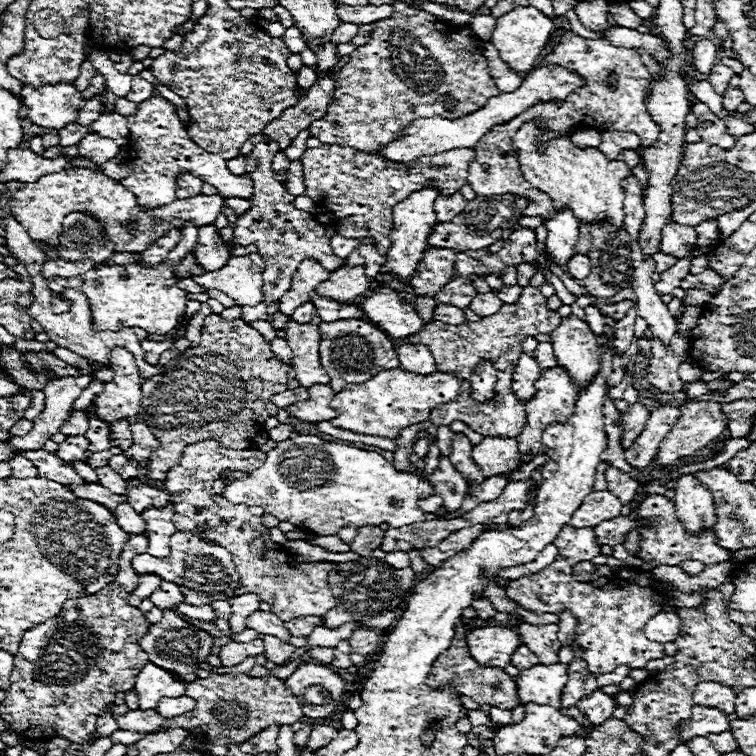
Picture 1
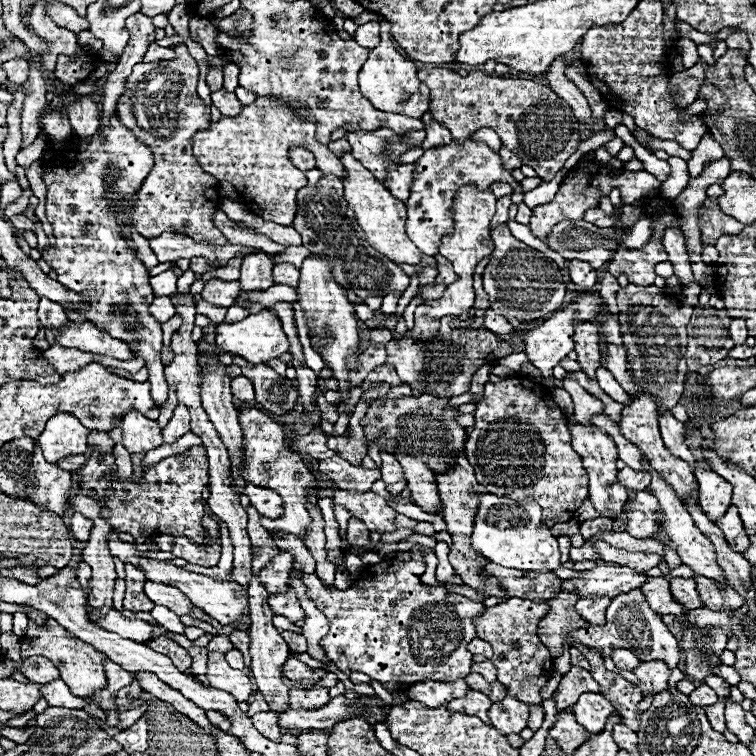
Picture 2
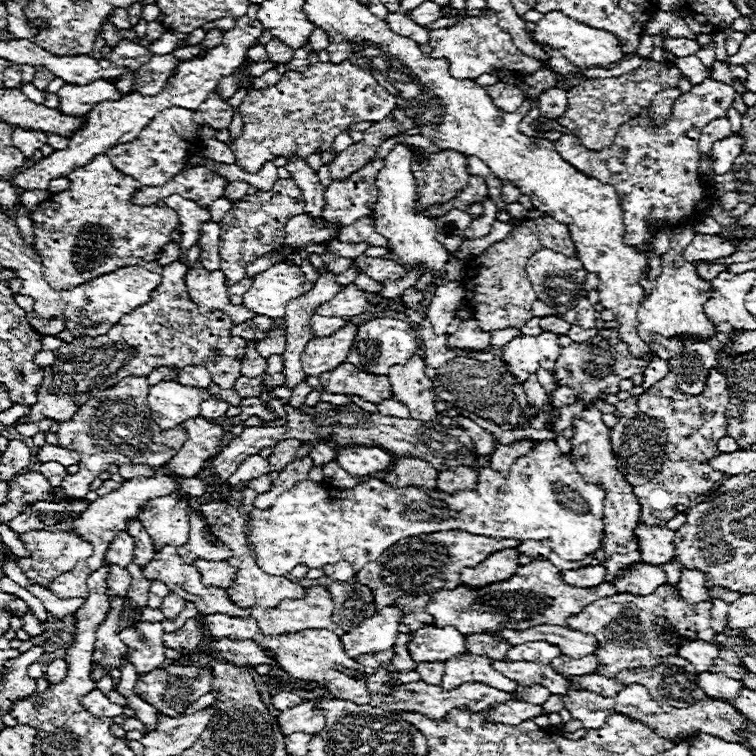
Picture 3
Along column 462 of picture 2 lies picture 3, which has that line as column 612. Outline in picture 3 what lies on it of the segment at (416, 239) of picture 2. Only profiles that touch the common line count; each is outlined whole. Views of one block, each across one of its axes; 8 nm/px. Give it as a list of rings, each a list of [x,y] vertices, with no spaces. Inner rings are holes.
[[[706,78],[676,100],[666,126],[654,126],[650,114],[644,112],[632,124],[620,126],[616,140],[608,148],[588,150],[580,138],[572,134],[562,134],[554,142],[554,148],[574,168],[580,168],[580,172],[588,172],[588,176],[596,176],[596,180],[604,180],[616,188],[620,206],[624,208],[624,242],[640,246],[652,236],[648,232],[650,222],[656,222],[660,228],[676,228],[682,218],[696,216],[696,204],[710,194],[710,188],[698,174],[698,138],[710,120],[726,116],[726,108],[730,108],[734,100],[736,90],[732,86]]]

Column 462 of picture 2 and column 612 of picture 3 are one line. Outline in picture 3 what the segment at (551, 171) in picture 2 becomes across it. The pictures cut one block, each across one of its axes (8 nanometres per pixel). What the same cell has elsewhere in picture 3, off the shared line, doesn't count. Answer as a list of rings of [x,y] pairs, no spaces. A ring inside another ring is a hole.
[[[644,60],[644,64],[624,76],[610,78],[584,78],[580,84],[568,90],[568,104],[564,116],[558,120],[564,128],[572,130],[574,136],[580,136],[584,146],[588,148],[606,148],[612,144],[618,128],[632,118],[636,118],[644,108],[650,106],[654,94],[664,88],[678,88],[678,80],[684,74],[664,62]]]

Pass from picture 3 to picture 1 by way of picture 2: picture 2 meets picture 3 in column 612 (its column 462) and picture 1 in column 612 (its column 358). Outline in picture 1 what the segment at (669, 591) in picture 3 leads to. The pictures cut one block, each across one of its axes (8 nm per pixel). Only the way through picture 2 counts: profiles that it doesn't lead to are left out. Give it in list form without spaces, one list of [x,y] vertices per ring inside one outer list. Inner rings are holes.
[[[556,558],[556,562],[552,566],[548,566],[548,568],[544,568],[540,574],[512,580],[508,584],[508,588],[506,588],[506,594],[512,600],[516,600],[522,608],[526,608],[526,610],[530,610],[534,614],[546,614],[546,612],[560,614],[564,610],[572,612],[574,618],[576,618],[576,638],[574,640],[584,648],[584,660],[588,662],[588,670],[592,672],[592,676],[614,672],[622,664],[626,664],[630,668],[646,668],[646,664],[650,660],[664,658],[664,644],[650,642],[644,636],[646,622],[652,616],[656,616],[658,612],[662,612],[664,594],[658,588],[654,588],[654,586],[638,586],[635,582],[626,581],[625,579],[619,579],[617,586],[615,581],[609,581],[602,588],[592,588],[592,584],[574,580],[574,572],[570,572],[570,566],[574,566],[574,564],[568,564],[568,560]]]

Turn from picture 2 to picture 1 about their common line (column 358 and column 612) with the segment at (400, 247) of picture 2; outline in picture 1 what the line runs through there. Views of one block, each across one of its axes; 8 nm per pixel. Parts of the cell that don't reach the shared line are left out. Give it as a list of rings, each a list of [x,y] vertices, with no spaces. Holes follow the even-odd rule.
[[[534,122],[524,124],[520,132],[512,138],[514,148],[518,150],[520,156],[520,168],[526,176],[528,182],[536,184],[536,188],[542,188],[552,202],[554,208],[568,208],[574,218],[578,218],[584,224],[592,224],[594,220],[608,220],[612,226],[618,230],[624,228],[624,212],[622,212],[622,202],[624,202],[624,188],[622,180],[632,176],[632,168],[628,168],[624,162],[608,162],[606,156],[598,148],[586,148],[580,150],[570,142],[570,136],[544,136],[544,138],[554,138],[550,142],[546,154],[538,154],[534,148],[534,138],[538,136]]]

